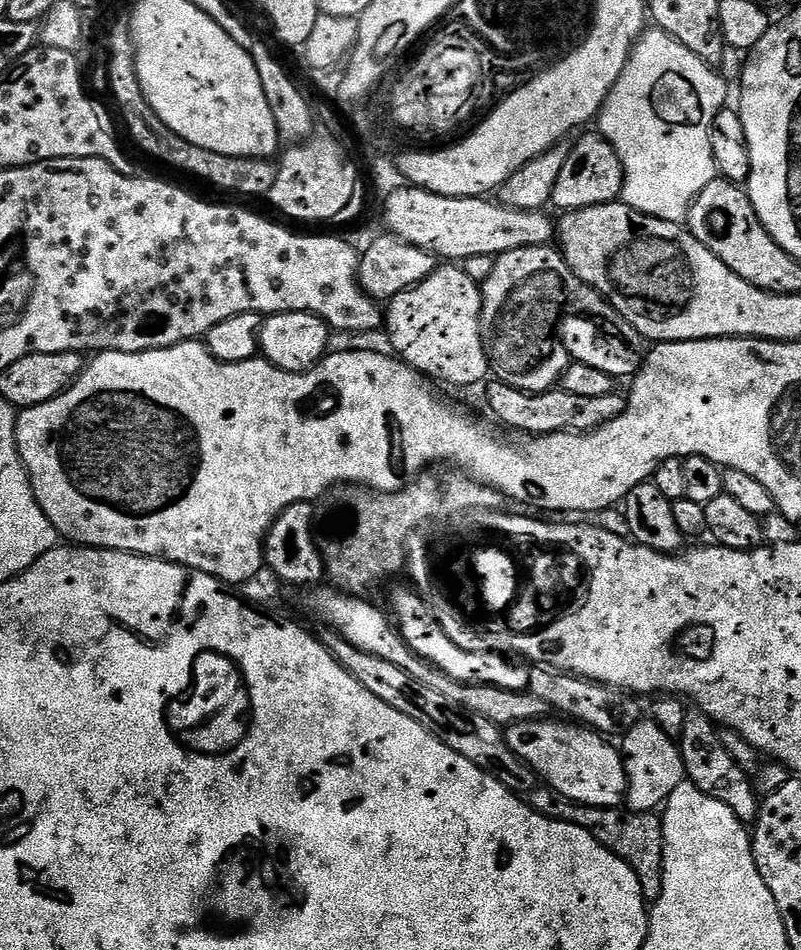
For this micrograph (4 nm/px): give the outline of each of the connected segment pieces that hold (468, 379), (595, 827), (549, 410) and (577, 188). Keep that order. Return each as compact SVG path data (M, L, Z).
M438 266L425 280L418 282L412 288L408 288L402 294L398 294L393 300L387 301L386 331L393 342L395 355L403 360L409 368L415 368L417 373L423 374L425 377L433 376L434 379L441 380L444 384L453 384L456 388L468 388L471 384L478 383L479 380L485 379L484 381L487 381L489 379L488 356L484 353L484 343L480 337L480 284L471 281L460 266Z
M563 798L555 801L557 804L550 809L551 815L567 824L577 824L586 829L606 850L610 850L638 878L642 886L645 901L654 902L662 894L664 881L664 821L659 815L651 812L632 812L623 816L623 811L615 808L587 808L584 804L573 804Z
M493 379L487 385L488 408L508 428L517 428L520 432L528 432L532 436L545 436L551 432L591 432L593 428L601 428L605 422L617 416L621 407L621 397L615 391L610 394L602 394L602 398L581 398L578 394L570 394L563 390L551 392L523 392L509 384L503 384L501 380Z
M593 134L582 137L576 145L568 148L566 163L558 173L558 180L554 182L550 204L553 209L556 207L559 210L576 212L579 208L617 203L623 191L624 171L618 154L614 154L603 136Z

